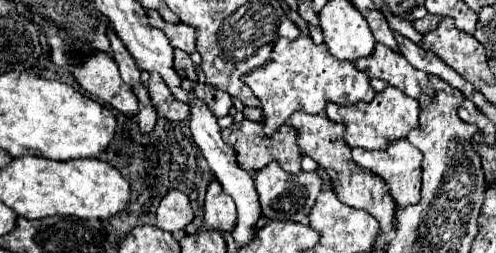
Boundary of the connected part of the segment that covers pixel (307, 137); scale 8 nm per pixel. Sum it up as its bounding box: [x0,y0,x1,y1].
[290,111,396,235]

